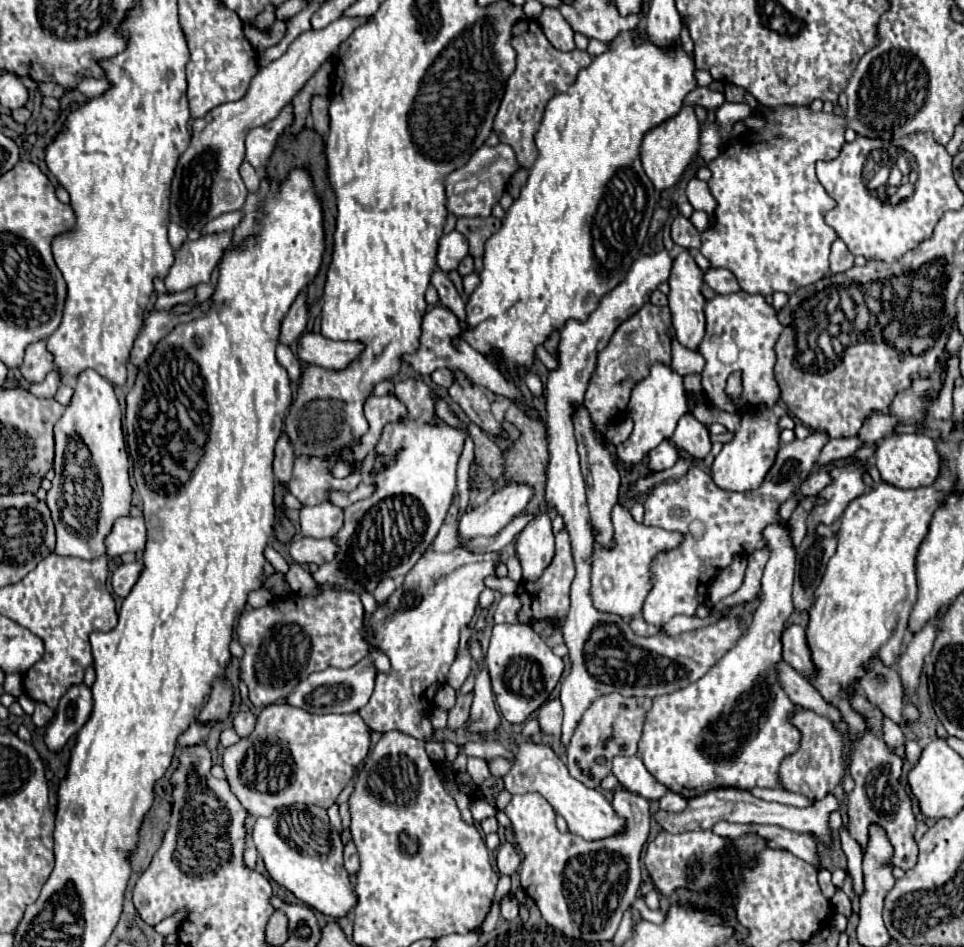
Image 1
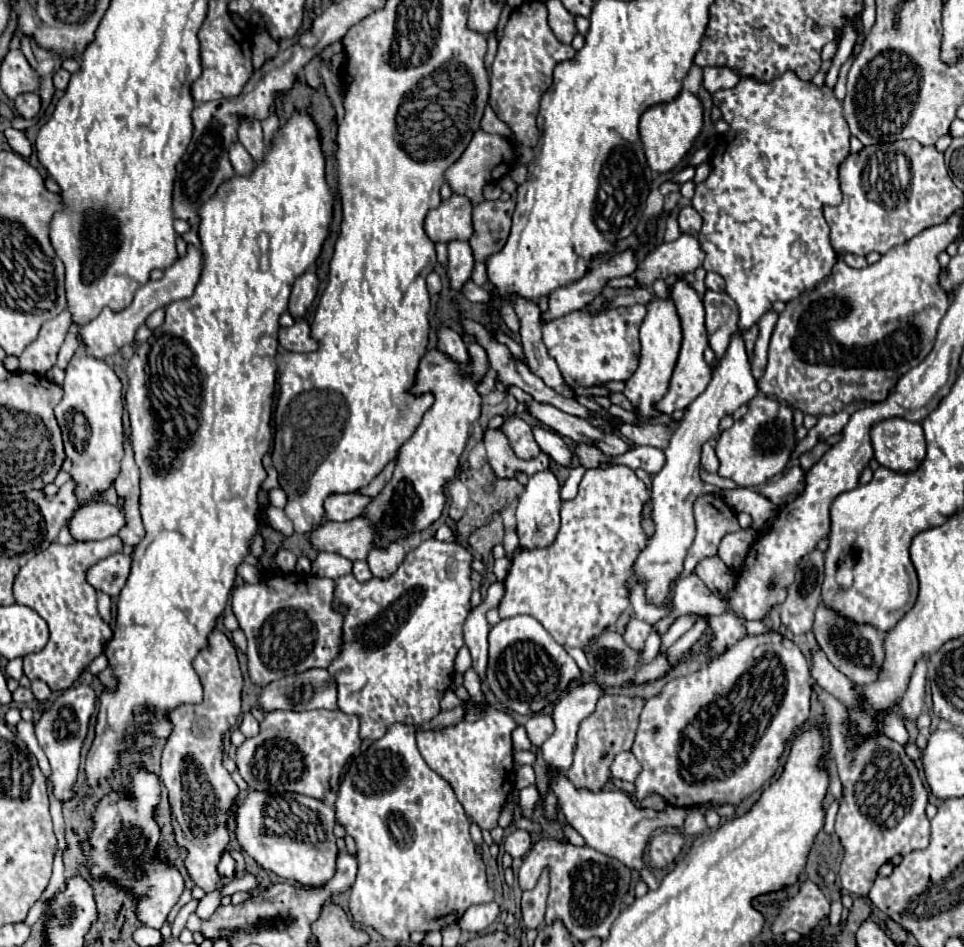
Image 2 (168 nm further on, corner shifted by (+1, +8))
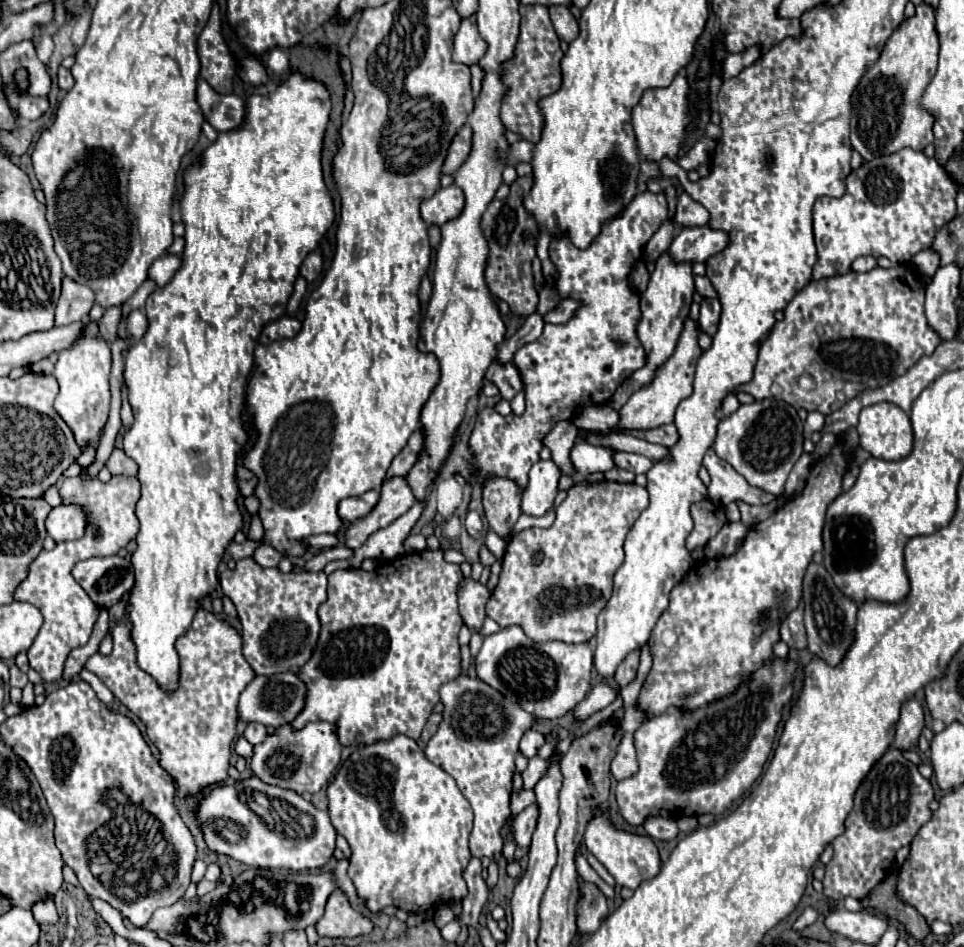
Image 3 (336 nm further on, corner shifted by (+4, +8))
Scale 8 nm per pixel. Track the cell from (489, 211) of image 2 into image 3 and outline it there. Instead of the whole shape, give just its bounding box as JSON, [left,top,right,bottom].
[481,176,537,318]

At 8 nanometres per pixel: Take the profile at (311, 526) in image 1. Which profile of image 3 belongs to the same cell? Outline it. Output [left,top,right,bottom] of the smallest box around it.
[339,490,379,522]

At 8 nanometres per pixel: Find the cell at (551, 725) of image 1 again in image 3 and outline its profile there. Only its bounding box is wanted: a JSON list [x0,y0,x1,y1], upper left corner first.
[519,728,545,758]

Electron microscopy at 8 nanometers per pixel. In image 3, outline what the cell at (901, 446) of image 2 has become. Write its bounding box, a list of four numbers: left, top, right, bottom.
[857,402,913,460]

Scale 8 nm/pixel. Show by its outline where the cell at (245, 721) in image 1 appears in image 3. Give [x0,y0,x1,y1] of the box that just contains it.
[243,722,267,744]

